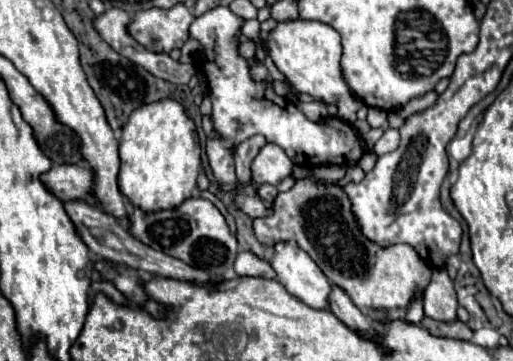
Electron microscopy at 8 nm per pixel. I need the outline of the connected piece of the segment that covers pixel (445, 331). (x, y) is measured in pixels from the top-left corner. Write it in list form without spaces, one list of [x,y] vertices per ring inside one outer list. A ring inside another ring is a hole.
[[[423,318],[421,324],[435,336],[449,336],[449,338],[461,338],[461,340],[471,340],[473,338],[473,330],[461,322],[461,320],[453,320],[453,322],[439,322],[433,318]]]

